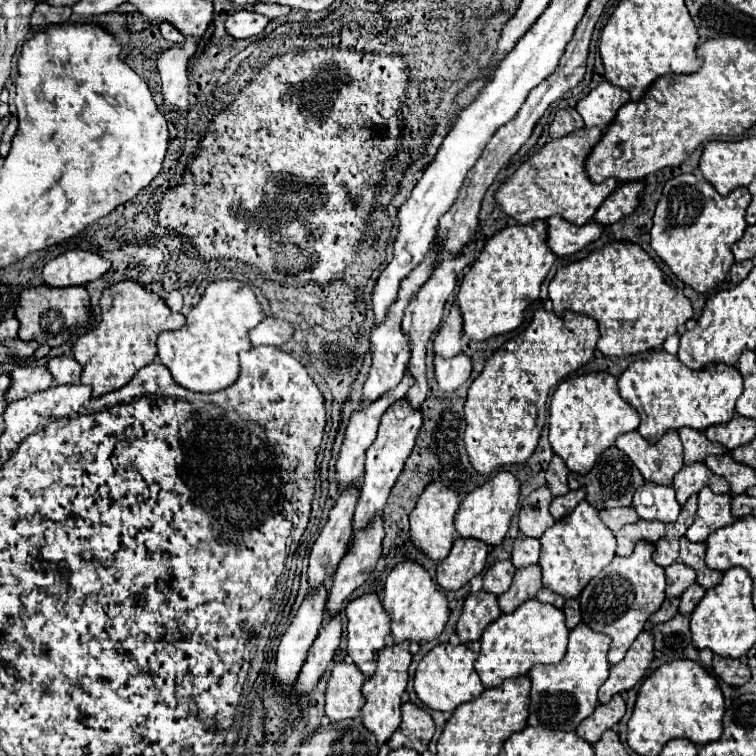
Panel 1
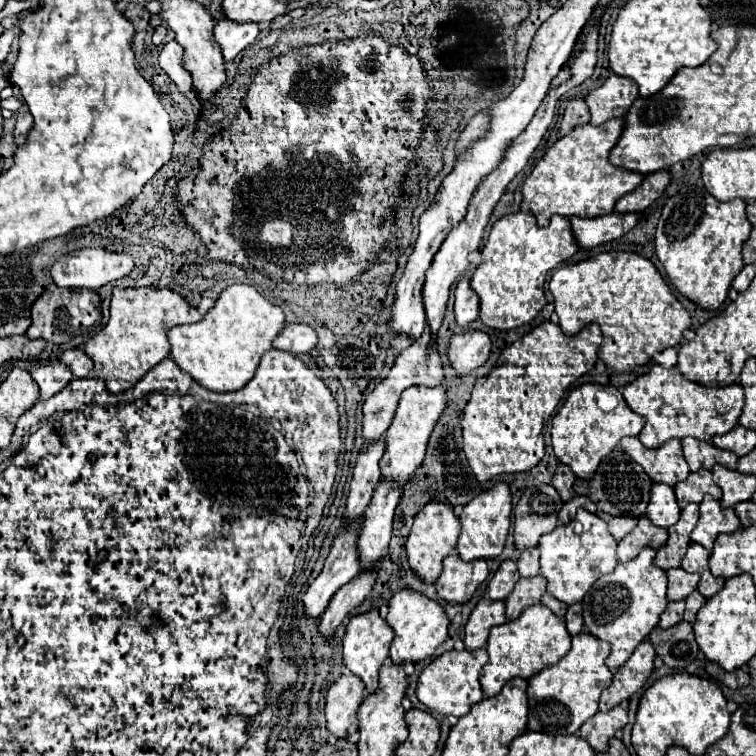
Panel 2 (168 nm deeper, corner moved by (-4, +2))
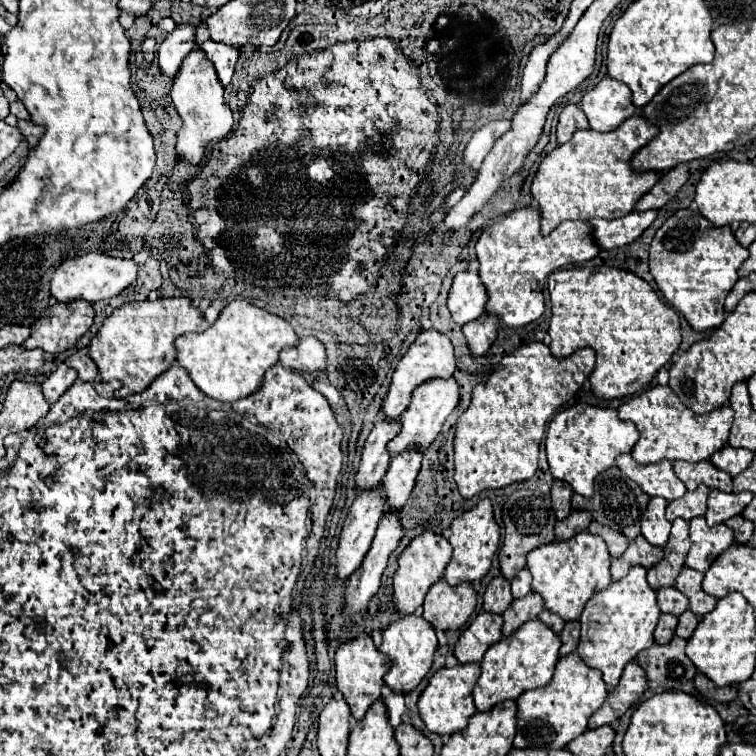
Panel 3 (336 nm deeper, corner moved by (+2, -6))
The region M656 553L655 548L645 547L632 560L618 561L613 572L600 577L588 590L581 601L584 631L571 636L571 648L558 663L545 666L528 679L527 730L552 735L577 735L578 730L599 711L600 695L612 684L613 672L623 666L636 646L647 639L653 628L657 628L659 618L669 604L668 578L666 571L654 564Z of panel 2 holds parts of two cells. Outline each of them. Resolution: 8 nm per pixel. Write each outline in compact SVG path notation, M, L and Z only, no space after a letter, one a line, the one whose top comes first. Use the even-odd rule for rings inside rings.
M645 547L632 560L618 561L615 570L593 584L581 604L583 606L583 629L605 640L611 647L606 660L608 669L616 672L623 666L640 642L647 639L669 604L667 597L668 578L666 571L654 564L656 549Z
M582 631L571 636L569 652L556 664L542 668L528 679L527 730L552 735L577 735L578 730L599 711L599 699L613 680L606 660L611 647L605 640Z

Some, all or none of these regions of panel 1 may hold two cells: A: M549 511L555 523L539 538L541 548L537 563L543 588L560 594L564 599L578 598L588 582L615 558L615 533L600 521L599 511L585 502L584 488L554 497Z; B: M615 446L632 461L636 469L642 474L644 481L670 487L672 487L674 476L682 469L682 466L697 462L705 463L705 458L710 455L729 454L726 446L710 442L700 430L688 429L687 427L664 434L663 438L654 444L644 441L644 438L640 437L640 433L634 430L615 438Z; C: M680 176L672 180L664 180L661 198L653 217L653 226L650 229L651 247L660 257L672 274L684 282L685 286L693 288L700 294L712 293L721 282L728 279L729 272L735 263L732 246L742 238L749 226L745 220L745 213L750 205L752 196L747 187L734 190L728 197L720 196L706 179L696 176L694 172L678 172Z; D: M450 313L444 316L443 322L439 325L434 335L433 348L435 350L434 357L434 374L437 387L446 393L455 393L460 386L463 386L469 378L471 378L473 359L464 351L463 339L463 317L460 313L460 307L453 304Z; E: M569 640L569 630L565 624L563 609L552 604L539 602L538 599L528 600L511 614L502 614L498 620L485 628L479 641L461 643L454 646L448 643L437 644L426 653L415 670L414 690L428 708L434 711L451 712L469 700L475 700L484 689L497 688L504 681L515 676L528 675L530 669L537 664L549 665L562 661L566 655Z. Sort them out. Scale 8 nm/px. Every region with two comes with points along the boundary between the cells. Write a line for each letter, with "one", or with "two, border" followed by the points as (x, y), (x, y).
A: two, border (584, 501), (582, 500), (568, 515), (555, 521)
B: two, border (678, 431), (677, 434), (682, 446), (684, 465)
C: one
D: two, border (463, 350), (450, 357), (435, 355)
E: two, border (479, 640), (479, 654), (473, 663), (473, 670), (484, 688)

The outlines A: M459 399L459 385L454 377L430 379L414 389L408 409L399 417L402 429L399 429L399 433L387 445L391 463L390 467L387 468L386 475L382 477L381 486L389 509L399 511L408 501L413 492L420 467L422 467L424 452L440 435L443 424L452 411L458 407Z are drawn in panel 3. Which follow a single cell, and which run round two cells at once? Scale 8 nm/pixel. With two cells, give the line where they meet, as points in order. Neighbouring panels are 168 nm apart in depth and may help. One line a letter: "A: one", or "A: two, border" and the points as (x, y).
A: two, border (423, 452), (415, 445), (391, 457)

